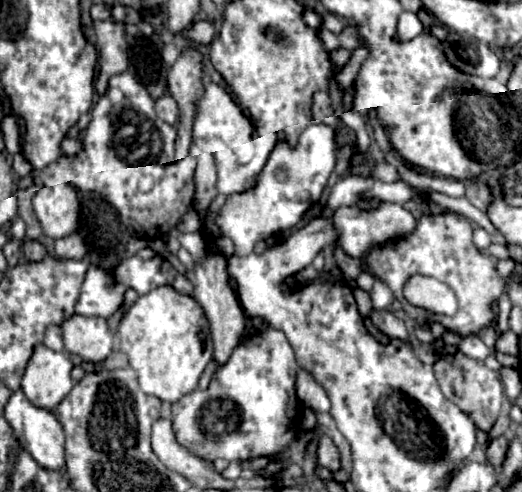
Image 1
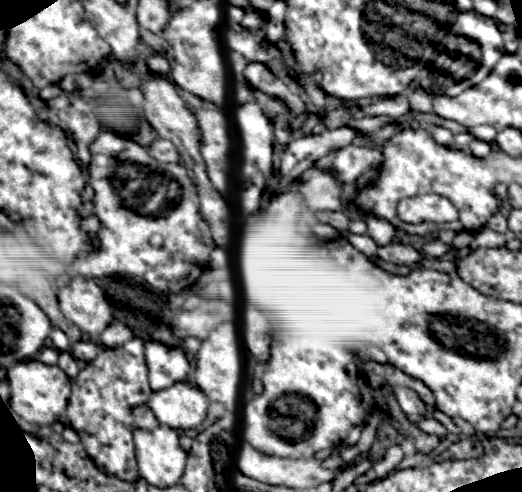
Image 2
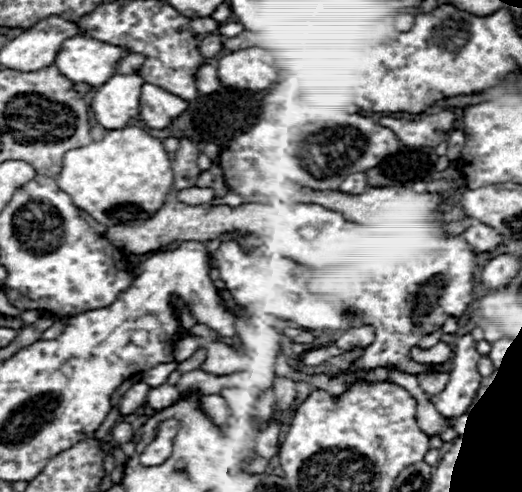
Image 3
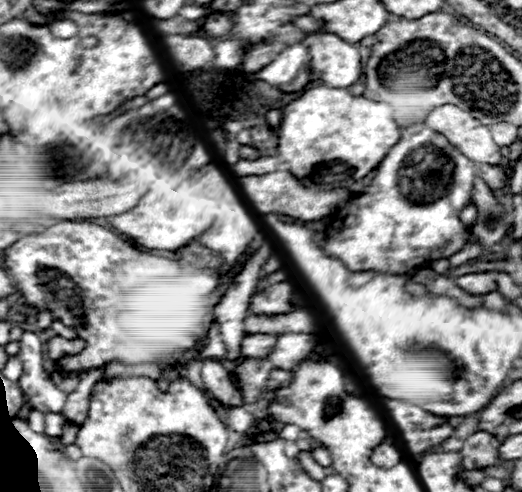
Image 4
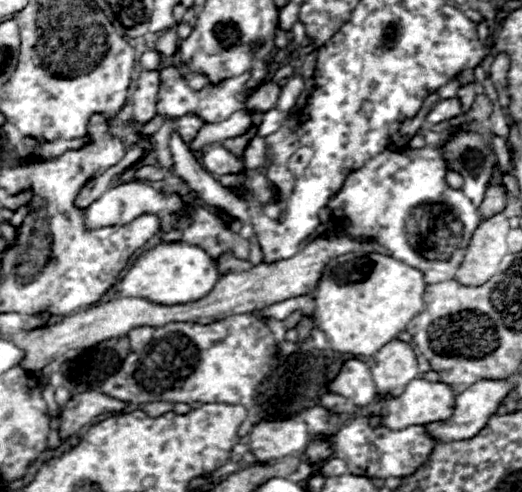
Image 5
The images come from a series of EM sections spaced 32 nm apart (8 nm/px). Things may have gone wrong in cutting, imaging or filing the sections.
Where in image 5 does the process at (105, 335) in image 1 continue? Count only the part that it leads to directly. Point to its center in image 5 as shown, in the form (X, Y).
(393, 369)

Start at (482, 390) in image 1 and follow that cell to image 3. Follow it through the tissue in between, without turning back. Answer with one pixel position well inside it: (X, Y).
(63, 484)

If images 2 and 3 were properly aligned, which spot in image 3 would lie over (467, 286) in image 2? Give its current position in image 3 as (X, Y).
(72, 443)

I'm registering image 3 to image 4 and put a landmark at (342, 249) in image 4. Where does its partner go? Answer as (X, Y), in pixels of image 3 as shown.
(115, 284)

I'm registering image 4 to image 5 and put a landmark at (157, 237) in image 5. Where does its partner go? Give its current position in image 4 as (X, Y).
(175, 256)

